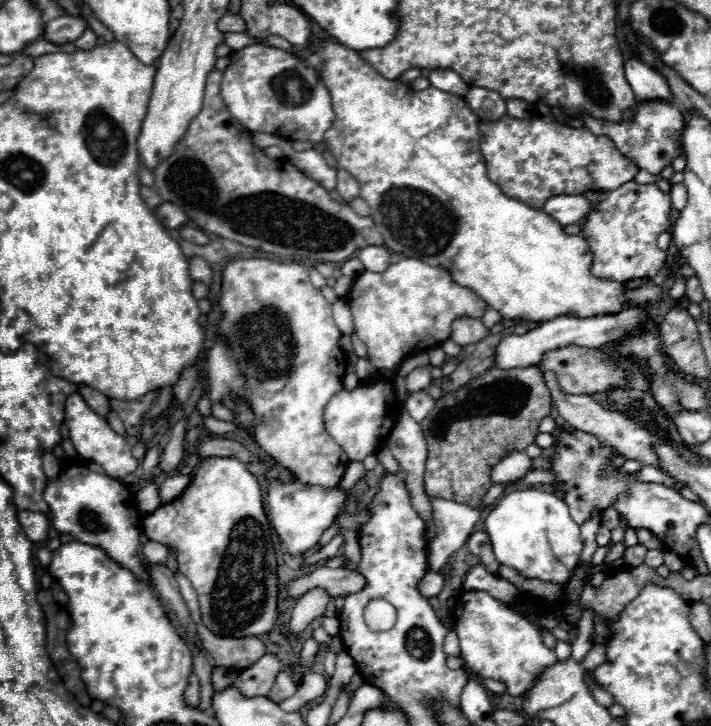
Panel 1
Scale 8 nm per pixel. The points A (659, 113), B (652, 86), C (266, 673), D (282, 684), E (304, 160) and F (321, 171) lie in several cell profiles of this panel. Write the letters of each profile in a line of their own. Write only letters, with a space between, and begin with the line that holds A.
A
B
C
D
E F

